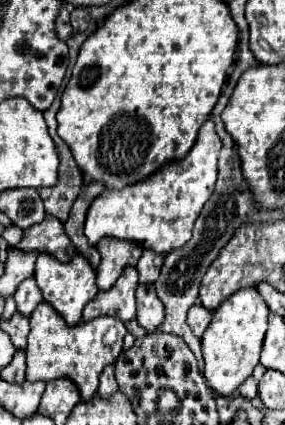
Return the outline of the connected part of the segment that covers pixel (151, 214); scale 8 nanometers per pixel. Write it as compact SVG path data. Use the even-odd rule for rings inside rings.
M207 119L201 125L199 137L185 159L171 161L147 179L127 185L125 189L107 189L95 197L85 221L85 235L89 243L97 245L101 237L117 237L137 241L139 245L161 255L183 247L191 239L193 225L215 189L221 147L223 143L215 131L215 123Z

